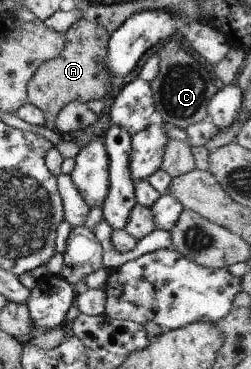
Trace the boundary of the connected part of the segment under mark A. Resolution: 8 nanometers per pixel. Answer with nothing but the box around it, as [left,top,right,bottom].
[27,19,118,119]

